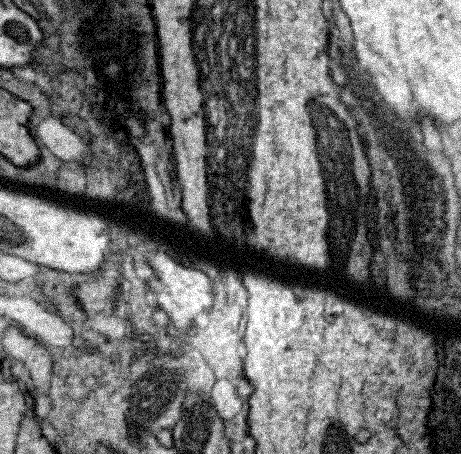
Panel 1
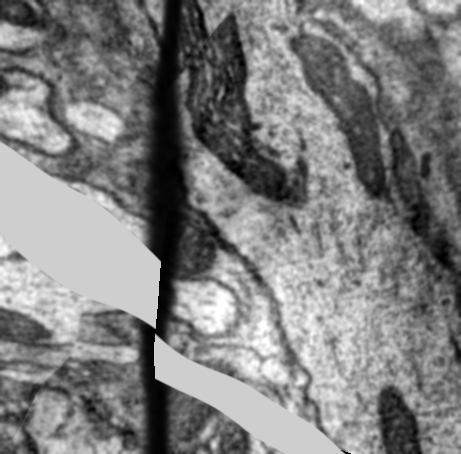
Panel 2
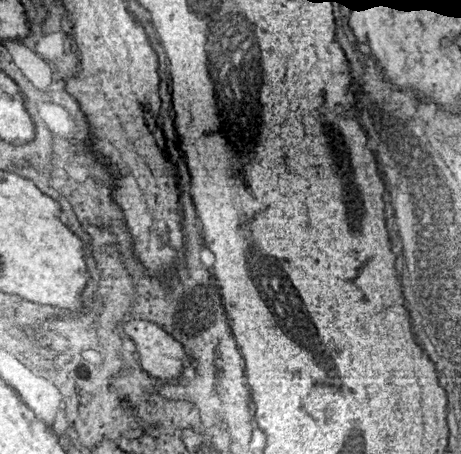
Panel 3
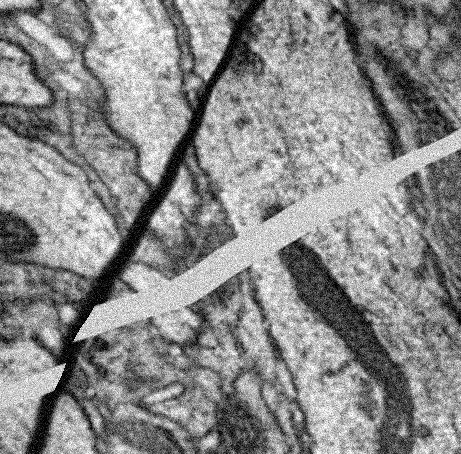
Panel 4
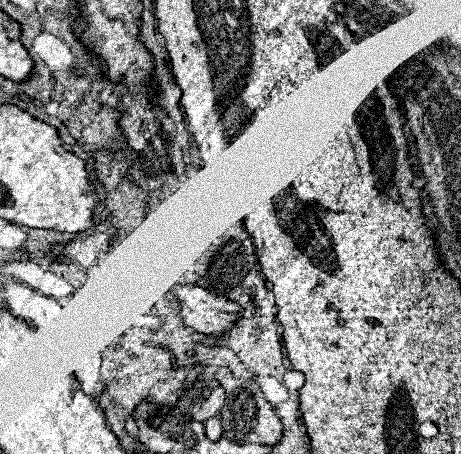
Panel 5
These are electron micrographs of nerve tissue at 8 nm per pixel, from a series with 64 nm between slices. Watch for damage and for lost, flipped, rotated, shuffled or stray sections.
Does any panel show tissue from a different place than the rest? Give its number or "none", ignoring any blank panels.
none

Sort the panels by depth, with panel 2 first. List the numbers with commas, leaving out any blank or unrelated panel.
2, 1, 5, 3, 4

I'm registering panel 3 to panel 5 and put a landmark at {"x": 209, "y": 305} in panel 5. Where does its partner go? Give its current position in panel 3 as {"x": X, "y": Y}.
{"x": 172, "y": 354}

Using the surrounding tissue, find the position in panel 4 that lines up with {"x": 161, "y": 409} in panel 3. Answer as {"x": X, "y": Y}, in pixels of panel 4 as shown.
{"x": 184, "y": 375}

